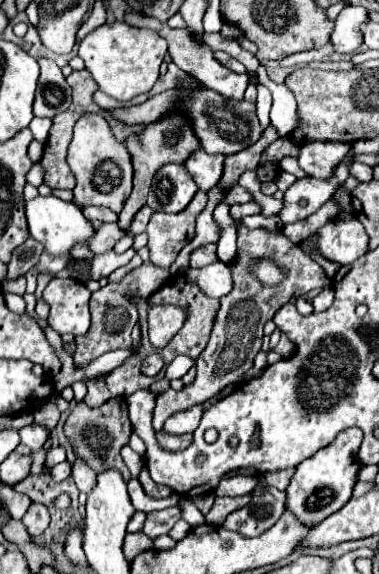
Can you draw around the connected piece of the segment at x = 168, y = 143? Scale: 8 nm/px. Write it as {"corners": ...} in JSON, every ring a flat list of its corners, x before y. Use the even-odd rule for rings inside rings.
{"corners":[[169,114,167,118,161,118,157,124,149,124,139,136,131,136,125,144,133,154,135,176,133,176,133,192,127,198,123,210,119,212,117,224,125,234,129,234,129,226,131,226,133,216,147,200,147,192,149,192,151,178,153,178,155,170,159,170,159,166,163,166,167,162,183,164,187,160,187,154,191,154,191,150,199,150,199,140,195,138,195,134,191,134,191,126,187,126,187,120,181,114]]}

